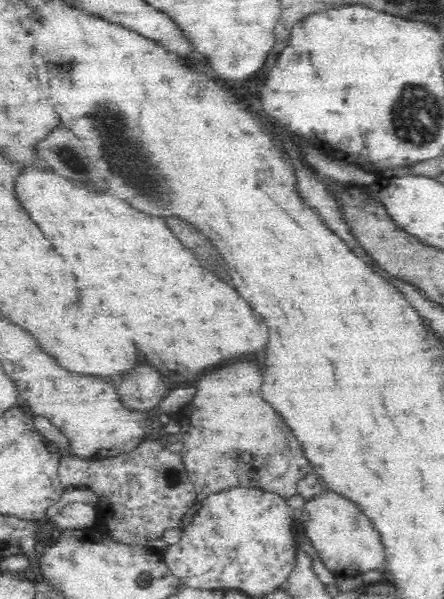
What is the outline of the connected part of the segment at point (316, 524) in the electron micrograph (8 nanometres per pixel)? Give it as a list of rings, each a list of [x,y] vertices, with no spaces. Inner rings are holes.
[[[324,491],[319,497],[315,496],[311,501],[305,502],[299,516],[303,531],[311,540],[317,555],[337,577],[349,578],[369,570],[382,569],[384,559],[379,533],[349,501],[341,499],[333,491]]]

